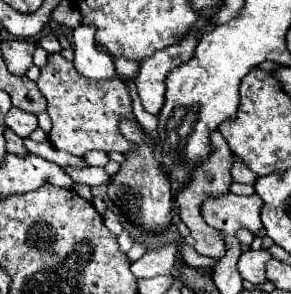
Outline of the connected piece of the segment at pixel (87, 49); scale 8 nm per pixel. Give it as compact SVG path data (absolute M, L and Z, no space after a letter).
M92 26L74 28L74 52L76 52L74 66L82 76L96 80L96 82L118 76L112 56L98 50L98 46L94 42Z

